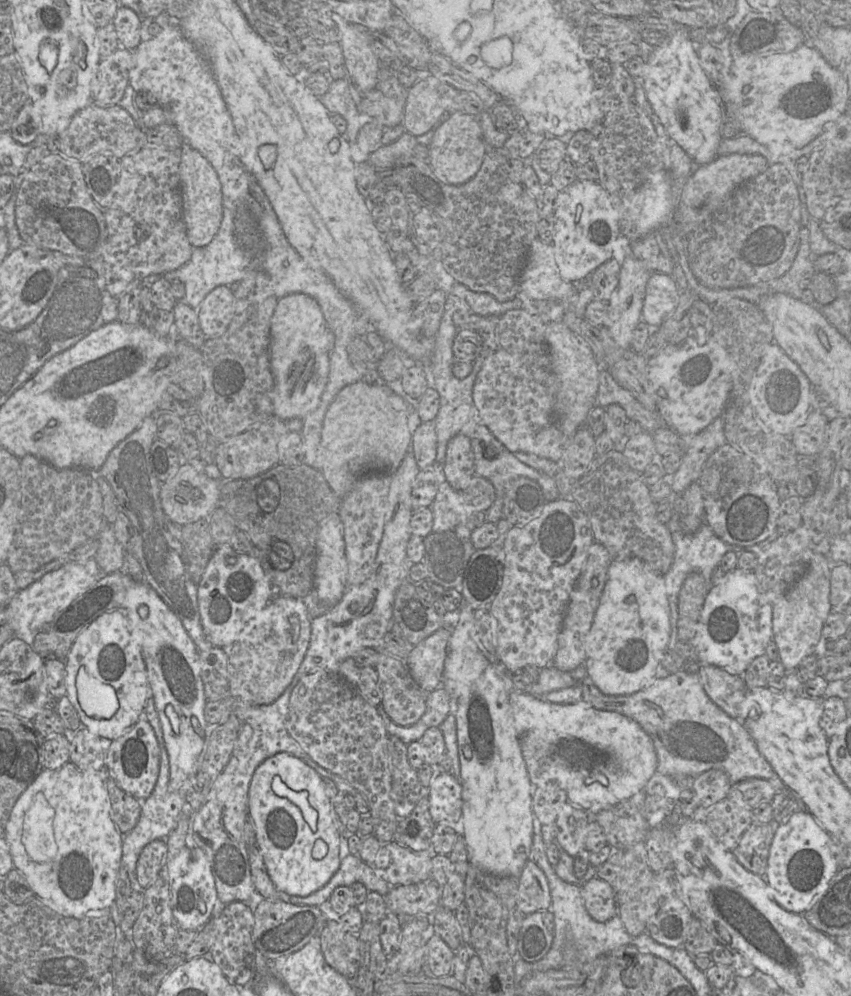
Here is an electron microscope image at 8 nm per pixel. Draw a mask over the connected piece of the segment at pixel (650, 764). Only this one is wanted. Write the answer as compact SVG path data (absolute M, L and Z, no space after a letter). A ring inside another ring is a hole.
M512 689L511 714L532 785L556 782L567 794L568 802L586 812L611 809L639 791L657 771L657 755L649 735L634 720L614 711L596 709L585 702L553 703L543 696Z

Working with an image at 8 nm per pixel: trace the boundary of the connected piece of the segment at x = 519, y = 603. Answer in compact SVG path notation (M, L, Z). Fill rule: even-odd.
M570 497L546 502L539 516L522 525L512 526L501 539L505 552L503 581L489 605L489 611L495 624L497 656L509 673L524 666L532 665L542 669L552 664L571 591L593 542L593 531L587 515Z

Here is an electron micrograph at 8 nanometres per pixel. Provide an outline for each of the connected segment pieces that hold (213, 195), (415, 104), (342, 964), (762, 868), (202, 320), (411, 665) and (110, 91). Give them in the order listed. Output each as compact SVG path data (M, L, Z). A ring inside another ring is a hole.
M183 144L180 149L179 190L183 221L189 243L193 248L208 245L222 221L222 191L218 176L211 164L195 149Z
M433 75L415 83L407 91L402 119L405 131L420 136L431 130L459 93Z
M329 919L320 932L321 951L327 964L347 979L353 979L361 963L358 935L345 930L338 919Z
M752 822L743 833L732 853L745 869L757 875L765 875L774 831L774 822L769 824Z
M228 286L209 292L197 308L199 325L207 338L222 336L234 315L234 294Z
M441 627L413 646L404 659L416 685L426 693L442 684L451 630Z
M123 47L100 59L93 85L92 102L100 107L117 105L129 84L129 74L133 65L133 51Z

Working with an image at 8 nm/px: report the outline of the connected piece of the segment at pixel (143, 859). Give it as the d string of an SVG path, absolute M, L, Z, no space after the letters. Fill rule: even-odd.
M156 839L142 849L136 866L137 881L142 890L148 888L156 880L166 855L166 839Z

